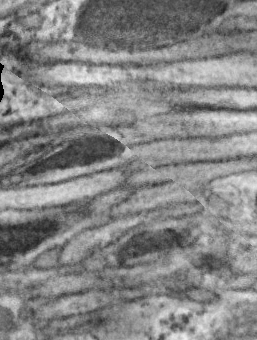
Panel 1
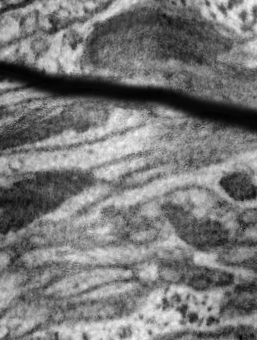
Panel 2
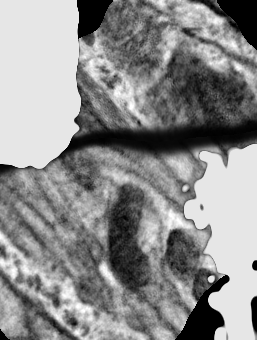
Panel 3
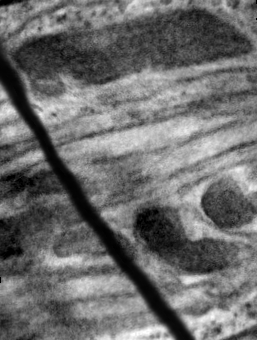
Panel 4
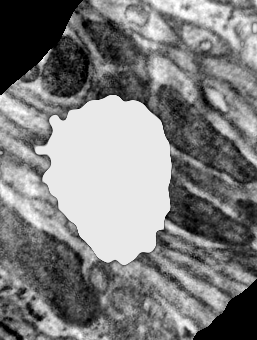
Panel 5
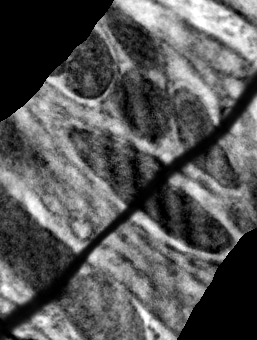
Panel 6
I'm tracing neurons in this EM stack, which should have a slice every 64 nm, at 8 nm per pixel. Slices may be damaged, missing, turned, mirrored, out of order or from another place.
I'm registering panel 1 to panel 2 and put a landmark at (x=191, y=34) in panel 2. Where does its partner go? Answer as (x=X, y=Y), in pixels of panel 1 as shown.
(x=184, y=8)

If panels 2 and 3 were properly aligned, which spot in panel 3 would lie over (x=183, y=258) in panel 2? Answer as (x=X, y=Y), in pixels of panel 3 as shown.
(x=96, y=256)

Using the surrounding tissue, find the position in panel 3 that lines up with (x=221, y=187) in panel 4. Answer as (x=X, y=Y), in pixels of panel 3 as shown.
(x=195, y=240)

